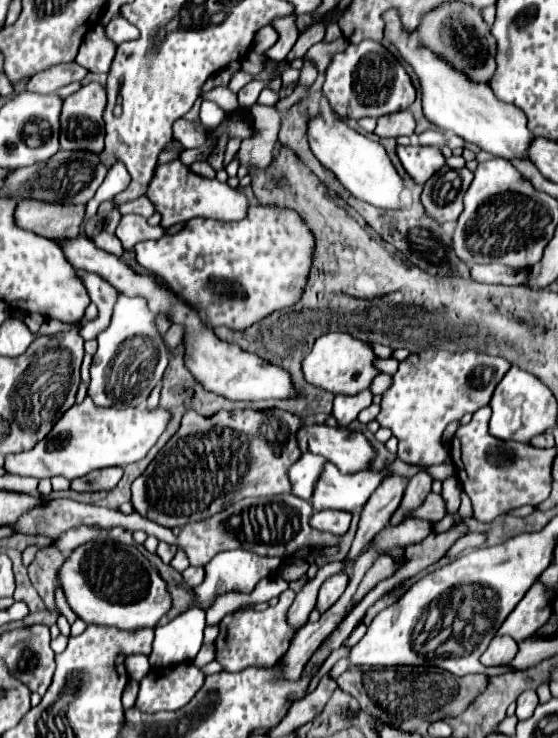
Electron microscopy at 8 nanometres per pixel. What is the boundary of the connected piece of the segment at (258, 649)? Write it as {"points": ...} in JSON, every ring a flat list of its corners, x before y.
{"points":[[286,590,278,596,278,602,274,606,268,606,264,612,256,610,244,610,244,612,232,612,222,618,220,622,220,634,216,638,216,660,224,666,228,672,240,672,248,666,260,668,260,666,274,666,284,652,290,646,290,640,294,636,294,630,286,624,286,612,294,600,294,592]]}

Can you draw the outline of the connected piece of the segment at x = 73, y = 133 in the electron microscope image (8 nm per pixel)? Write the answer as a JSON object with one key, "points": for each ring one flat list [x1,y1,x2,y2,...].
{"points":[[96,82,86,84,78,92,68,96,62,104,62,114,60,114,60,146,64,150,102,152,104,150,104,120,102,120,104,106,106,106,106,90]]}

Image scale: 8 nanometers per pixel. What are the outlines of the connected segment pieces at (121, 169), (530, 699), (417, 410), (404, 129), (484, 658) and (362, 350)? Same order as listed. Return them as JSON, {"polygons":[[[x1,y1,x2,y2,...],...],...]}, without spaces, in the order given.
{"polygons":[[[114,162,114,166,110,168,108,176,104,178,102,186,96,190,96,196,86,204,86,217,83,226,96,216,98,212,98,206,102,202,108,202,108,200,114,200,114,196,118,192,124,192,124,188,130,184,130,174,126,172,126,166,122,162]],[[536,690,522,692,522,696,518,696,516,704,518,704,518,708,516,708,518,720,528,720,534,714,536,706,538,706,538,694,536,694]],[[424,350,418,354,410,354,400,362,398,372,392,376,390,388,382,394,378,424,382,428,392,430,398,438,398,458,408,464,442,464,448,458,448,450,442,446,440,438,444,428,460,420,464,414,474,414,482,406,488,406,496,384,508,372,510,364,500,356,490,356,482,352,448,352,448,350]],[[402,110,402,112,394,112,390,116,378,118,378,126,376,126,374,134,380,136,380,138,412,136,414,128,416,128,416,120,414,120,412,112,410,110]],[[494,636,488,650,480,656,480,662,484,666,500,666,514,658,514,652,518,650,516,642,510,640,510,636]],[[344,332,324,334,316,340,312,352,302,360,302,372,306,382,320,386,332,394,356,394,370,386,372,378,378,374,372,366,374,352,366,342,360,342]]]}

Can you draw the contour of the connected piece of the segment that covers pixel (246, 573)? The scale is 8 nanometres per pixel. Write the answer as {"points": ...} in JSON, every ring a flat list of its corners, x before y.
{"points":[[228,550,228,552,220,552,216,554,208,564,206,564,206,578,200,586,194,588,194,596,196,596,196,604,200,608,208,608,214,598,218,594,224,592,242,592,242,594,250,594,254,590,254,586,258,584,258,580,272,576,274,572,278,572,278,558,268,558,268,556,258,556,254,552,248,550]]}

